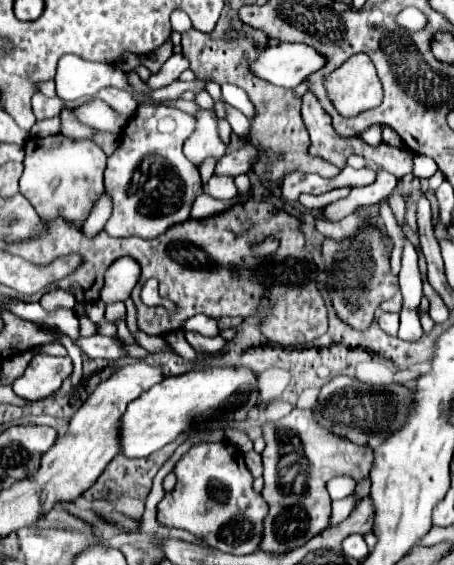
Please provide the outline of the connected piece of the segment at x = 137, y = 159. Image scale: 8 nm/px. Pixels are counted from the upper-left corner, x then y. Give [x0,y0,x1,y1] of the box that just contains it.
[104,106,202,238]

